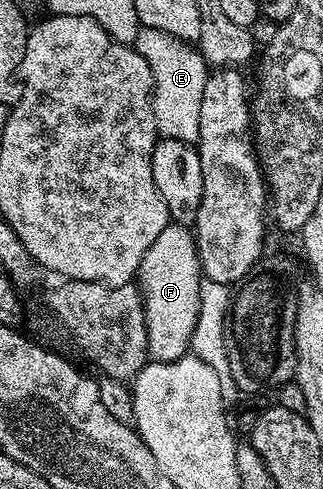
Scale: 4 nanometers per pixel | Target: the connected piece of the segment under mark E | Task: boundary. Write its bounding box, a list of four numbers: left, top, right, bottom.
[133,26,209,144]

